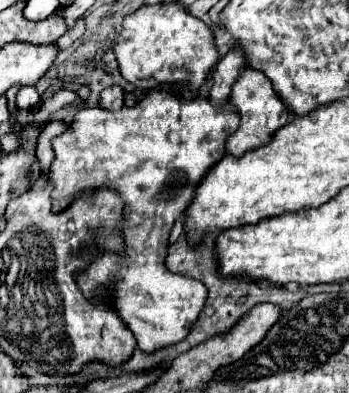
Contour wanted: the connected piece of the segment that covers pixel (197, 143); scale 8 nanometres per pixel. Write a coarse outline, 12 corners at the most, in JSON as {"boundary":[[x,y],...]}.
{"boundary":[[151,90],[53,140],[53,212],[123,200],[123,256],[77,274],[145,354],[187,338],[203,282],[165,250],[225,156],[225,102]]}

